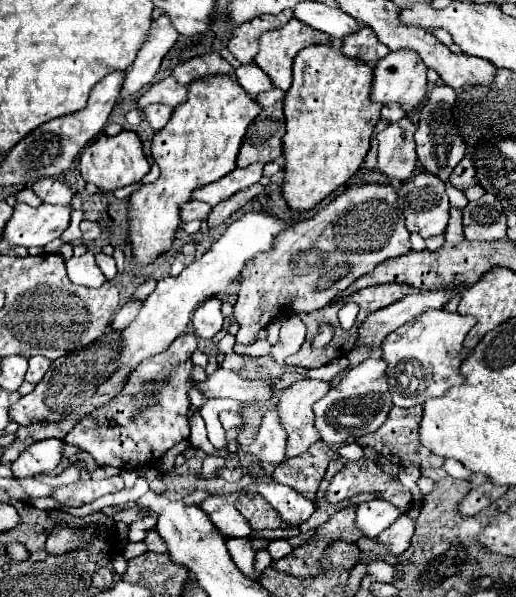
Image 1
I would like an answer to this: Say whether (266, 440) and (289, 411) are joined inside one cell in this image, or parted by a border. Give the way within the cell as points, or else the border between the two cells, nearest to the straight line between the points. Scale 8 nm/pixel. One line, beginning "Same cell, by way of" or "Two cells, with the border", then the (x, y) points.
Two cells, with the border (278, 405), (280, 411), (280, 418), (281, 421), (283, 421), (284, 428), (286, 429), (288, 435), (287, 452), (285, 455), (286, 458)

